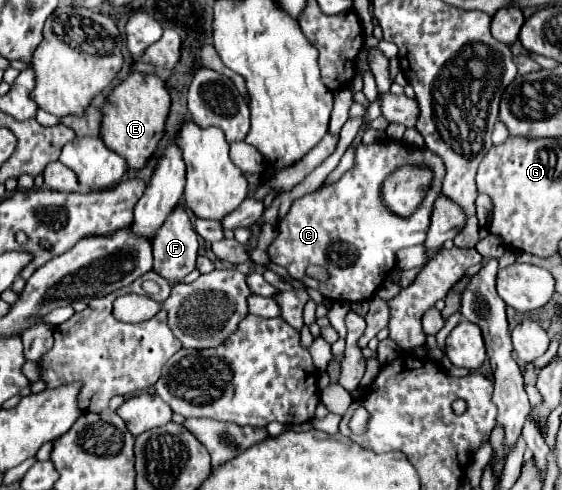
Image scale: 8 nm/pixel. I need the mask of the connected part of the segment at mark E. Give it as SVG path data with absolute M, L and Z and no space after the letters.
M131 73L119 87L109 95L109 103L103 107L101 137L109 149L115 149L131 169L143 169L153 157L163 133L165 119L169 115L171 99L163 79L147 73Z

